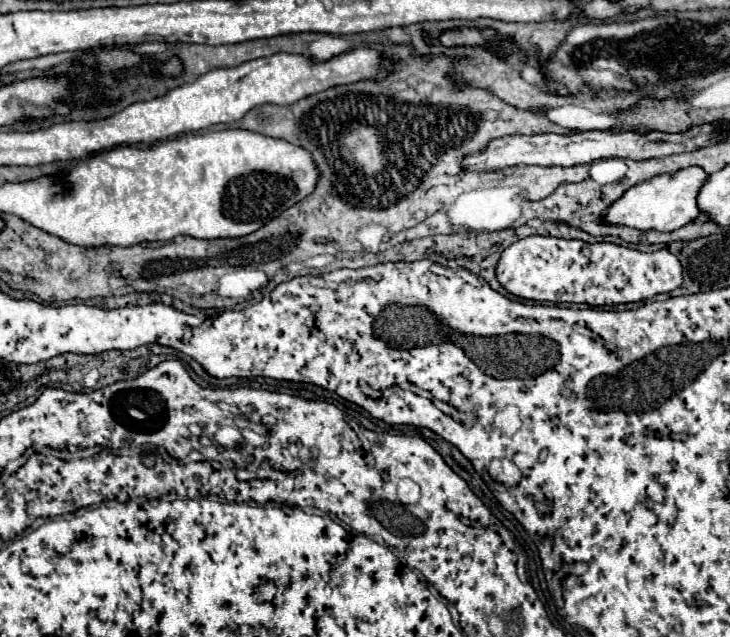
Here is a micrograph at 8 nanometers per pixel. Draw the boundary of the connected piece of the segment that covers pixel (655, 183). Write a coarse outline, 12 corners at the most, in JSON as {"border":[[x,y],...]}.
{"border":[[701,168],[629,188],[605,224],[673,232],[699,216]]}

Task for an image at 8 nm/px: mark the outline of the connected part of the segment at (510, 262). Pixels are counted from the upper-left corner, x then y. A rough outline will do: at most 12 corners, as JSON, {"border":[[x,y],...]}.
{"border":[[551,236],[511,244],[497,280],[553,304],[617,306],[681,286],[663,250]]}

